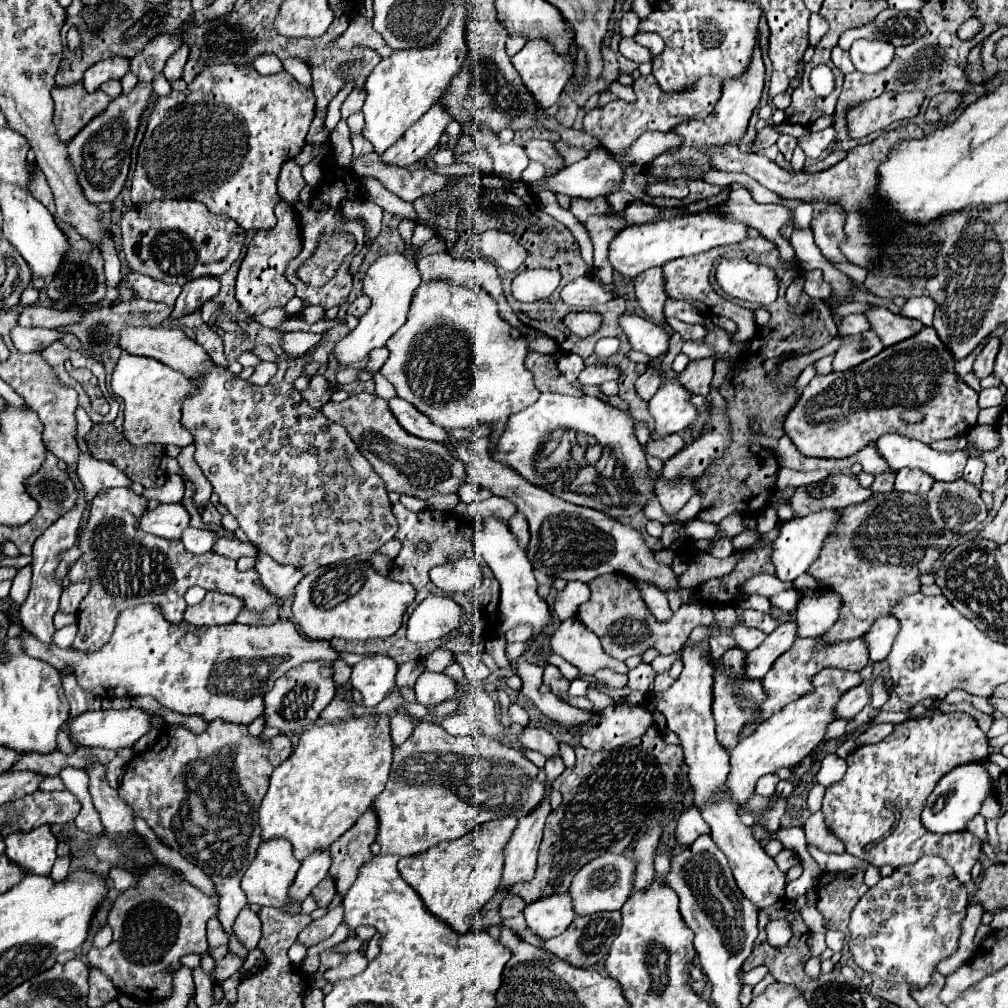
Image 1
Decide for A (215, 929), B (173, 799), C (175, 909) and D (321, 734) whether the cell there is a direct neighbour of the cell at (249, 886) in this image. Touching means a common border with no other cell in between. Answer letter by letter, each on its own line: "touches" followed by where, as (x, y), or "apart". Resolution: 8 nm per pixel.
A: apart
B: touches (245, 872)
C: apart
D: touches (290, 845)

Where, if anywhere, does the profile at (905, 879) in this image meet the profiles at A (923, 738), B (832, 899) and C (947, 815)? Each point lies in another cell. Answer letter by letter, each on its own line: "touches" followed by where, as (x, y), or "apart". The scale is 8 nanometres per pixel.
A: touches (941, 859)
B: touches (853, 908)
C: apart

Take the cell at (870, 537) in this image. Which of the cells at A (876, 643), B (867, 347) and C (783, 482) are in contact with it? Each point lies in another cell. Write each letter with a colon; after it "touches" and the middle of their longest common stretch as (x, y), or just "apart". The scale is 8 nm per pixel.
A: touches (874, 621)
B: apart
C: apart

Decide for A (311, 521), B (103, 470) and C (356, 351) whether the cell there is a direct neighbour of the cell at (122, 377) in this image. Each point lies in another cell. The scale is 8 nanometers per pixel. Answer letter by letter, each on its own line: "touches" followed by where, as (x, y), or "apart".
A: touches (181, 414)
B: apart
C: apart

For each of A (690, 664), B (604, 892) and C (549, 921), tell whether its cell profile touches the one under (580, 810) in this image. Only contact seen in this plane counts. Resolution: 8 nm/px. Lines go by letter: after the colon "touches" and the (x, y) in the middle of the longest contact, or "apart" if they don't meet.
A: touches (683, 753)
B: touches (590, 861)
C: touches (547, 895)

